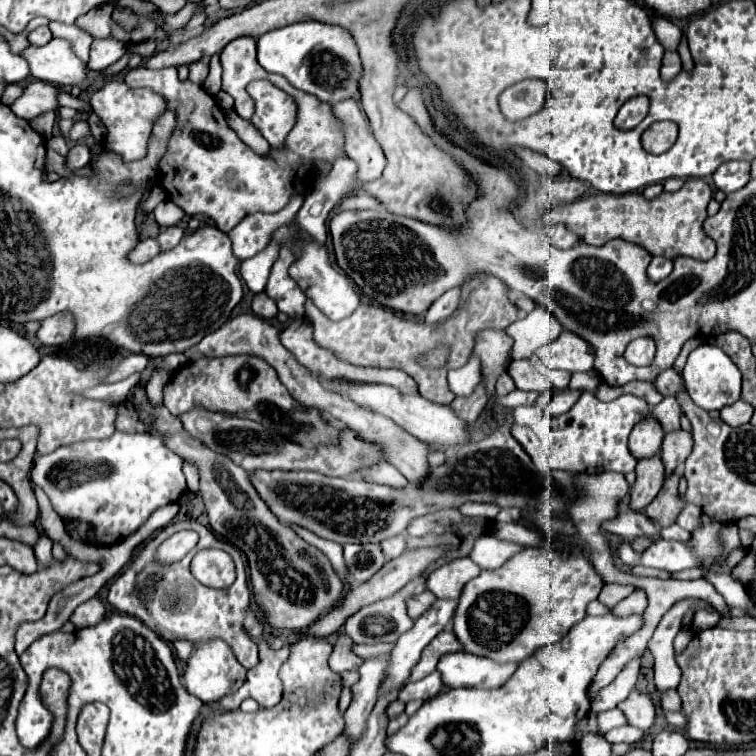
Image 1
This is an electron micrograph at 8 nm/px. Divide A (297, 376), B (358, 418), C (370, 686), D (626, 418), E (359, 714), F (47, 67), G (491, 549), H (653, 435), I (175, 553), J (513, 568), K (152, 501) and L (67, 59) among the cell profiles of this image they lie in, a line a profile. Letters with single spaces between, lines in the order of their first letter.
A B
C E
D
F L
G
H
I
J
K

